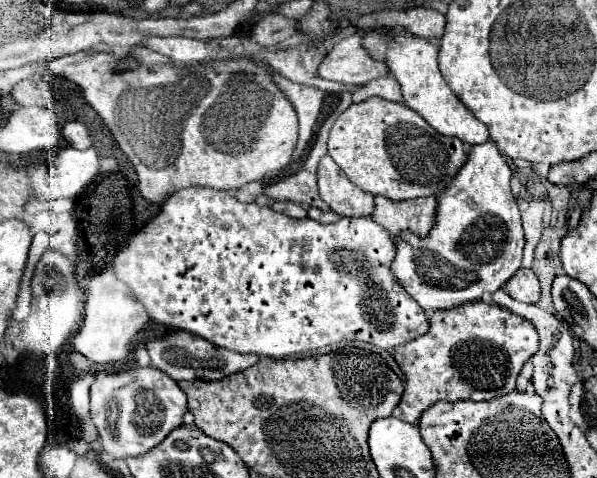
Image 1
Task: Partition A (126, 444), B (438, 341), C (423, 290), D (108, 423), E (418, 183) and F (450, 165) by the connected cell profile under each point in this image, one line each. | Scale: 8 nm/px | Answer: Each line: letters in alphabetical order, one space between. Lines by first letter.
A D
B
C
E F

